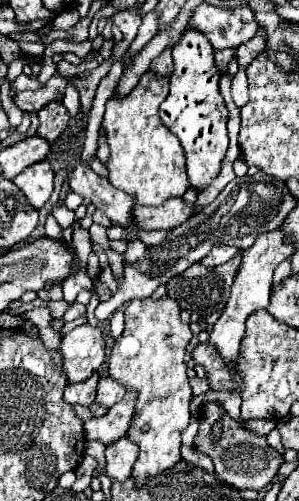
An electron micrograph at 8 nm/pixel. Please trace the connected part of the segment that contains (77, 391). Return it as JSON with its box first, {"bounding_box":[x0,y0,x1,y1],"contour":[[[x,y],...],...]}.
{"bounding_box":[63,374,99,406],"contour":[[[93,374],[89,380],[79,382],[79,384],[69,384],[65,388],[63,400],[69,404],[81,404],[81,406],[91,406],[95,402],[95,388],[99,382],[99,374]]]}

